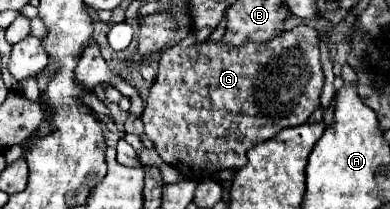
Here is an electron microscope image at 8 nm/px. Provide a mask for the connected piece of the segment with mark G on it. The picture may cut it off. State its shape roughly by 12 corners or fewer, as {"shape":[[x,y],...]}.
{"shape":[[318,31],[186,41],[142,113],[186,179],[320,109]]}

